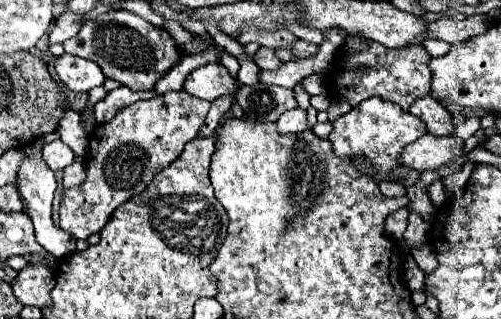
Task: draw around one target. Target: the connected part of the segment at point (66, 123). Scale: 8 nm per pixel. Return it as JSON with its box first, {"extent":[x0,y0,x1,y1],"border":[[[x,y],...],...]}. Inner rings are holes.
{"extent":[57,109,87,155],"border":[[[67,109],[61,123],[59,123],[59,129],[57,129],[59,137],[63,143],[67,143],[75,155],[85,155],[87,153],[87,133],[83,131],[81,127],[81,115],[75,113],[73,109]]]}

